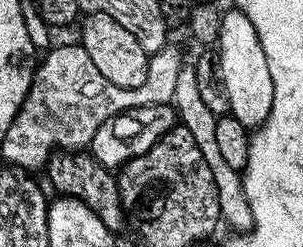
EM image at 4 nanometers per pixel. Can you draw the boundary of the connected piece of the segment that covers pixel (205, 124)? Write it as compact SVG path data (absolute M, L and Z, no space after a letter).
M183 63L180 73L177 75L176 91L173 94L173 104L182 128L197 139L197 147L201 147L201 155L205 155L205 163L209 163L209 171L213 171L213 183L217 187L217 203L219 204L219 216L224 222L232 225L235 231L250 231L255 226L253 213L249 207L249 199L243 190L243 178L240 170L229 167L221 150L217 148L217 116L209 107L205 107L205 99L201 99L201 87L197 87L196 66Z

